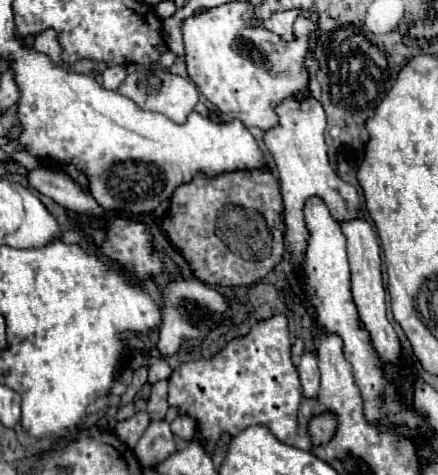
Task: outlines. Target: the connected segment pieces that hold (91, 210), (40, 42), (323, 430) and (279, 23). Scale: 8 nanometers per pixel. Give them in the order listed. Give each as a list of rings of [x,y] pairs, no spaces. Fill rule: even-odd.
[[[50,167],[36,169],[28,175],[28,181],[32,187],[52,197],[58,205],[62,205],[68,211],[74,211],[78,215],[94,215],[94,217],[104,215],[104,209],[94,201],[94,197],[60,169],[50,169]]]
[[[52,29],[40,33],[34,37],[32,41],[32,49],[34,51],[40,51],[44,55],[48,55],[50,59],[54,59],[54,63],[60,61],[60,45],[58,45],[58,39],[56,39],[56,33]]]
[[[326,411],[318,417],[312,417],[312,421],[308,425],[308,431],[310,431],[314,445],[326,445],[334,437],[336,429],[338,429],[338,421],[332,411]]]
[[[290,9],[286,13],[274,11],[274,15],[270,15],[270,19],[250,19],[250,27],[266,27],[268,31],[274,31],[280,39],[294,39],[294,21],[298,15],[312,19],[314,17],[314,9]]]

